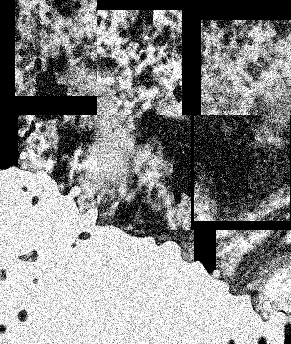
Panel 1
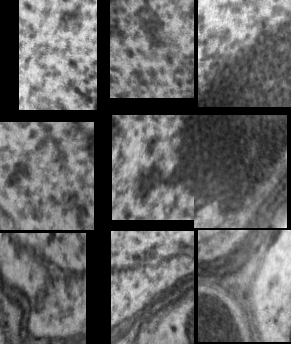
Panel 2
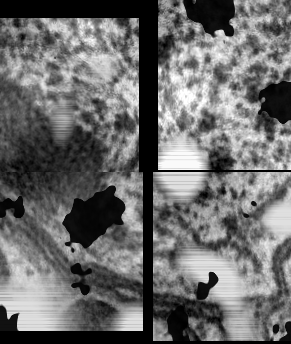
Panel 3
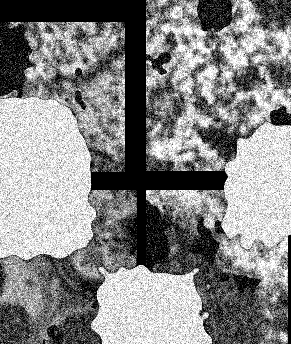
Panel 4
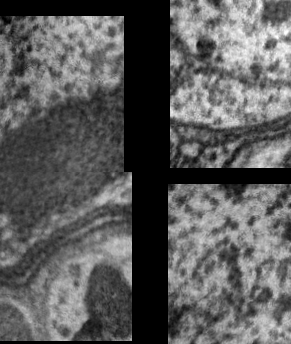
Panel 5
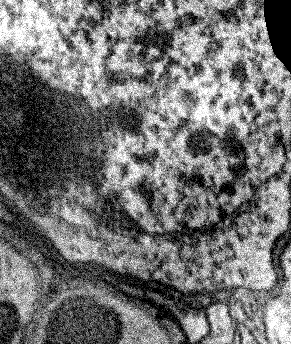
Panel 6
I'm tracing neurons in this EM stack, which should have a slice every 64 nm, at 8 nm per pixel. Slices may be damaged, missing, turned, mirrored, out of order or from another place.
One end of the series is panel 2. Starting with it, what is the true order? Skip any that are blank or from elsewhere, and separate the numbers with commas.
2, 5, 3, 6, 1, 4

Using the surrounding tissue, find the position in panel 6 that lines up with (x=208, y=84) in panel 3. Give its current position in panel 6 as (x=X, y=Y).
(x=192, y=63)

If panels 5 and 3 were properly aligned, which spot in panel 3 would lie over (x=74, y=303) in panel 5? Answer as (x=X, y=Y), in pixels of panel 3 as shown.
(x=22, y=282)

